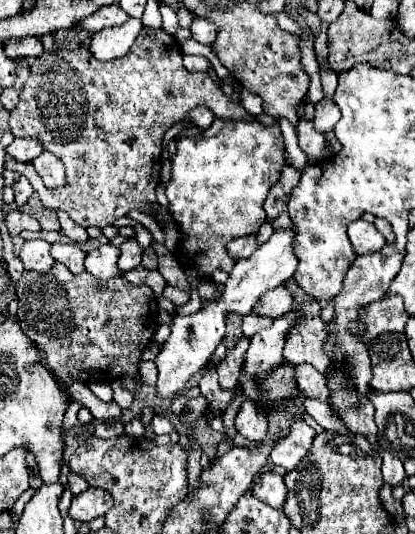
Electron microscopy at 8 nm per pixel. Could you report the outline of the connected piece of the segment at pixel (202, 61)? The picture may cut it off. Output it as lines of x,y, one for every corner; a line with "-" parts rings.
183,56
183,66
189,72
213,72
209,60
203,56

